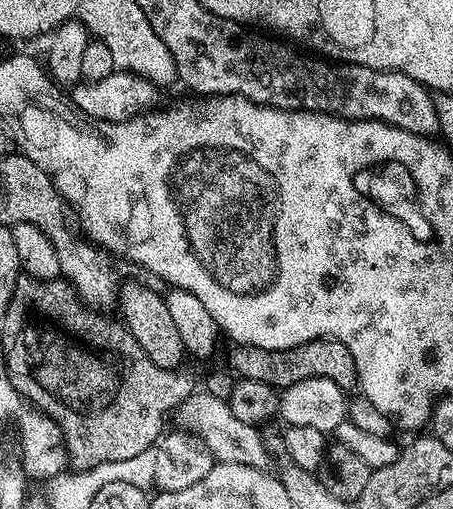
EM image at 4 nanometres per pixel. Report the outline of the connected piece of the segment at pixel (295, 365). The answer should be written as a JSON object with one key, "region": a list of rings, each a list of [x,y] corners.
{"region":[[[312,339],[303,345],[295,345],[291,349],[259,349],[240,345],[232,349],[234,351],[229,355],[230,365],[228,366],[243,379],[263,381],[265,385],[278,389],[296,385],[304,378],[315,377],[335,381],[337,386],[344,389],[358,386],[355,357],[351,357],[351,349],[347,349],[347,345],[343,345],[338,339]]]}

